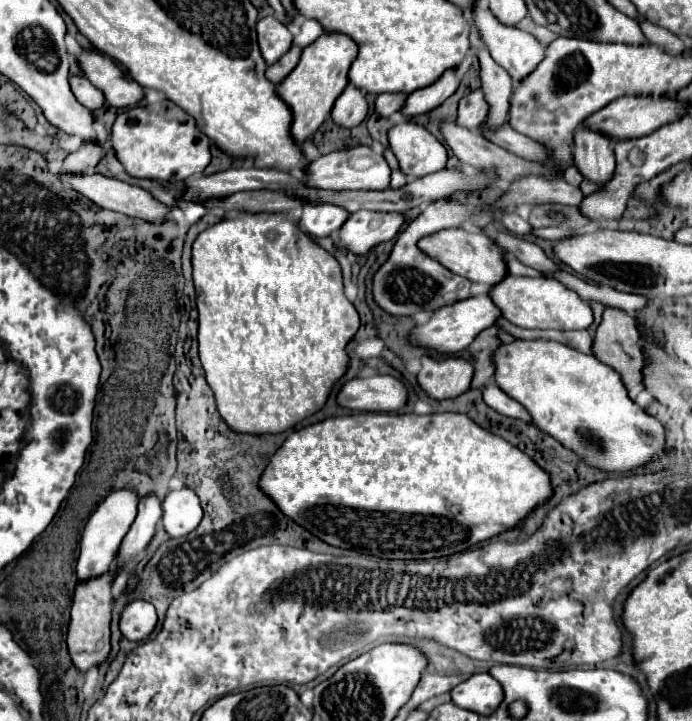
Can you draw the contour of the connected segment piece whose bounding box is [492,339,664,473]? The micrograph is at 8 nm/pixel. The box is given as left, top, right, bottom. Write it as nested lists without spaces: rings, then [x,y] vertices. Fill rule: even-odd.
[[[514,339],[512,343],[500,343],[492,359],[496,367],[494,369],[496,385],[506,395],[522,403],[526,411],[532,415],[532,421],[542,431],[558,439],[566,449],[580,455],[588,465],[610,473],[624,473],[654,461],[654,457],[662,453],[664,429],[660,421],[650,417],[638,403],[634,403],[628,397],[628,391],[620,375],[612,367],[606,367],[604,363],[600,363],[596,357],[580,353],[558,341]]]

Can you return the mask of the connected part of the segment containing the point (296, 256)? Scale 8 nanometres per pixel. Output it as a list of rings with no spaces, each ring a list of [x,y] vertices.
[[[238,213],[234,219],[224,219],[208,229],[204,229],[192,245],[192,277],[196,287],[196,307],[198,307],[198,341],[202,351],[202,367],[206,371],[206,381],[216,395],[216,405],[222,419],[240,433],[280,433],[290,429],[300,419],[316,413],[328,399],[328,393],[336,379],[346,373],[348,355],[346,345],[360,327],[360,317],[354,305],[344,295],[342,271],[338,261],[314,243],[308,233],[298,225],[298,221],[288,219],[284,213]]]

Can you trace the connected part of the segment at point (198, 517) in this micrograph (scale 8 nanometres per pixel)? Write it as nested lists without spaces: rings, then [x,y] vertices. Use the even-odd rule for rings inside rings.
[[[190,487],[170,491],[162,501],[164,529],[172,539],[184,537],[202,521],[202,507],[196,493]]]

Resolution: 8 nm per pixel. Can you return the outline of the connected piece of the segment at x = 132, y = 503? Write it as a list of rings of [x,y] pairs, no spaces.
[[[118,489],[112,491],[112,495],[108,495],[98,509],[92,513],[92,517],[88,519],[84,533],[82,533],[82,541],[80,541],[80,557],[78,557],[78,565],[76,565],[76,575],[78,579],[90,579],[90,577],[98,577],[102,573],[106,573],[112,565],[112,561],[118,555],[118,547],[124,539],[124,535],[128,533],[134,517],[136,517],[136,505],[138,505],[138,493],[134,489]]]

